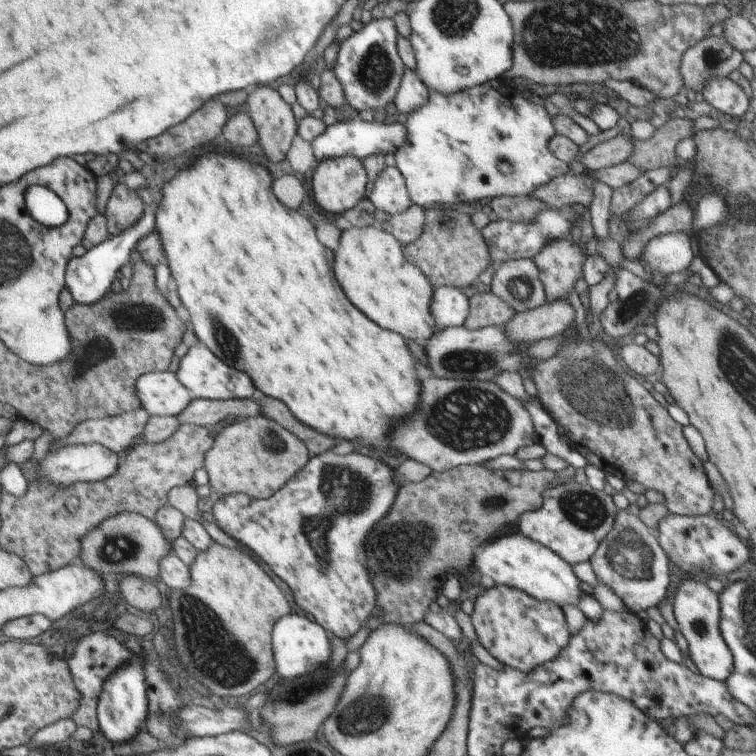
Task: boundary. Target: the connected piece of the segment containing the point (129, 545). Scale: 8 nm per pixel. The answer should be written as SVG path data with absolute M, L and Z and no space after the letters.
M118 513L104 519L93 529L88 530L80 540L79 557L82 566L99 575L116 574L136 575L148 581L159 576L161 558L172 552L172 544L164 538L160 528L145 516L138 513Z

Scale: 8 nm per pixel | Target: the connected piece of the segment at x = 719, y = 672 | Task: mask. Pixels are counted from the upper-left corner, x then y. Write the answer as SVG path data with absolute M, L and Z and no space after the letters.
M683 577L675 593L673 611L680 632L688 643L689 658L699 673L705 677L725 682L733 669L733 656L719 629L720 601L710 587L688 577Z

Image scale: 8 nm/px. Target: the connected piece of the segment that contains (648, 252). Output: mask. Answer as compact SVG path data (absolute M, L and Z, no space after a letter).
M668 233L646 243L641 257L648 262L646 266L650 265L662 274L672 274L687 268L694 254L690 237L684 233Z

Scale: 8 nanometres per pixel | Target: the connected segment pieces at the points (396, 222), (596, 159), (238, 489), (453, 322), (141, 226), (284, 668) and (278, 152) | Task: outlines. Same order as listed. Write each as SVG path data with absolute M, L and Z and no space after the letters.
M410 205L404 212L390 216L379 225L399 240L402 246L410 244L421 235L425 223L426 210L418 205Z
M621 134L598 143L581 157L581 162L586 169L597 171L628 161L632 153L633 137Z
M258 415L222 428L213 439L212 448L205 454L204 468L207 470L212 492L217 492L222 498L234 493L244 493L255 499L267 499L279 491L311 457L312 454L299 438L272 419Z
M436 287L429 307L438 330L462 327L469 313L469 294L456 287Z
M146 206L146 212L132 228L125 230L118 236L106 239L103 243L87 250L83 256L72 259L67 267L67 287L75 302L79 305L91 305L108 293L117 278L118 270L120 271L120 268L129 262L130 252L144 238L143 236L146 236L148 231L154 230L154 228L155 215L153 207Z
M295 611L279 618L271 632L275 671L283 681L295 679L316 671L329 663L333 655L330 633L313 618L307 618Z
M270 85L255 87L247 97L247 113L257 130L258 143L272 162L287 158L298 122L292 107Z

